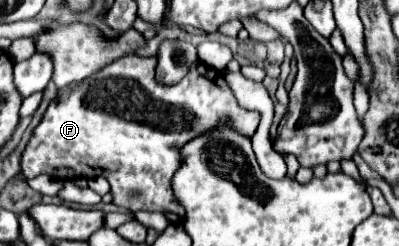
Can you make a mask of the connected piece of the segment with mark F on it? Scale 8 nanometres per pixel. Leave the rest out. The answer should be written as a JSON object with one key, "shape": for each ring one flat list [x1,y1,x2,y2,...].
{"shape":[[124,56,124,58,118,58,116,62,108,64,106,68,102,68,102,70,98,72,98,80,90,80,90,78,88,78,88,80,78,82,78,84,70,84,68,88,62,88,62,90,58,92,58,98,48,106,48,110,46,110,42,122,38,124,38,128,34,130,34,136,30,138,26,150,22,152,22,174,24,174,26,178,34,178,34,176,38,176,38,174,48,174,48,176,52,176,54,180,60,180,60,182,64,182,64,180,74,180,74,178,78,178,78,176,86,176,86,178,88,178,88,176,100,174,100,176,104,176,104,178,110,182,110,188,112,188,110,192,112,192,112,196,114,196,112,202,114,202,116,206,126,208,126,210,132,210,132,212,138,212,138,210,162,212,162,214,170,220,170,224,182,224,182,222,184,222,184,208,180,206,180,202,176,200,176,196,172,196,172,176,176,174,176,168,180,168,180,148,182,148,188,140,194,140,196,136,202,136,204,132,214,132,216,128,222,128,224,124,220,124,220,122,224,122,224,120,228,120,228,124,230,124,232,130,238,130,238,132,242,132,242,136,252,138,254,132,256,132,256,128,258,128,258,122,260,122,260,112,240,108,238,102,236,102,236,98,234,98,234,94,230,92,230,88,226,86,226,82,224,82,224,78,222,78,222,74,220,74,218,70,214,70,214,68,202,64,202,62,196,62,196,64,192,64,192,68,190,68,188,74,184,76,184,80,180,80,180,82,174,84,174,86,166,86,166,84,160,84,160,80,156,80,156,56,152,56,152,58]]}

